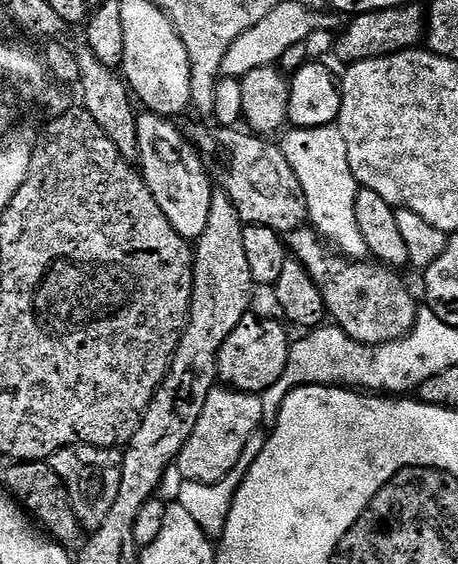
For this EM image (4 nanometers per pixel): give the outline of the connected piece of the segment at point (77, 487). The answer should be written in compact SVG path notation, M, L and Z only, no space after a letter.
M63 447L56 455L52 455L51 467L61 477L67 487L69 501L73 505L73 513L83 526L84 532L90 533L101 529L105 517L109 517L109 509L113 509L113 501L117 501L117 489L121 489L121 459L114 450L105 447Z

